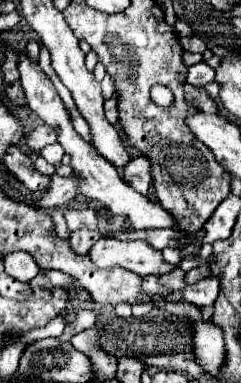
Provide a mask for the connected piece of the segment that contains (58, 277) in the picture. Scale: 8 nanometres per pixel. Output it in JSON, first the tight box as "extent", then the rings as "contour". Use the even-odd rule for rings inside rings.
{"extent":[44,270,72,289],"contour":[[[48,270],[44,274],[49,278],[52,285],[61,287],[62,289],[69,287],[72,283],[72,278],[69,278],[66,274],[58,270]]]}

